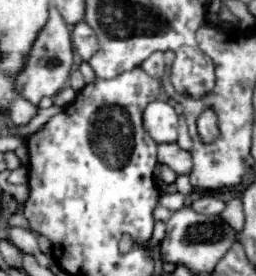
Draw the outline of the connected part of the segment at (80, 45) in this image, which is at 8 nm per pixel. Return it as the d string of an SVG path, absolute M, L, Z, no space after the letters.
M81 21L73 27L73 33L71 33L71 41L73 41L73 47L75 51L81 55L81 59L89 61L91 55L97 51L97 37L93 33L93 29Z

